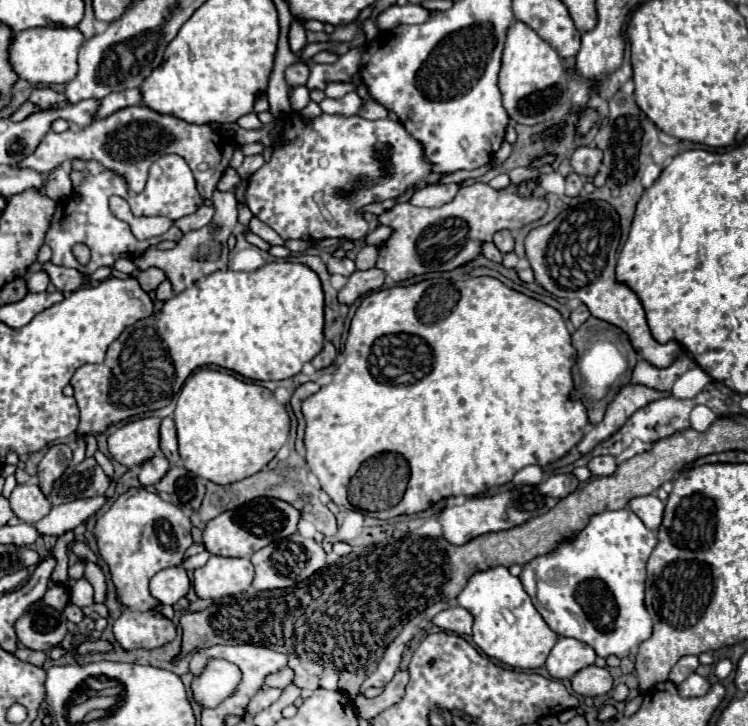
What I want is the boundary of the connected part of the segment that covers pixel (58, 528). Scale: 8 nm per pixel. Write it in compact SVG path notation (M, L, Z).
M85 498L85 500L75 500L69 504L53 506L51 512L35 522L35 530L39 530L41 536L61 536L67 530L77 528L83 524L89 516L93 516L101 506L105 504L105 498Z

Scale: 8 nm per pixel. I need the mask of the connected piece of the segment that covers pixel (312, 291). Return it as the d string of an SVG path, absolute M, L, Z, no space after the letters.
M269 262L251 274L217 270L197 280L185 292L175 294L157 314L125 328L123 334L109 346L101 364L83 364L73 374L71 386L75 388L75 400L81 410L73 462L79 464L85 460L87 436L105 434L111 424L137 418L143 412L165 408L181 390L191 372L201 366L215 364L251 380L285 380L299 374L303 364L317 356L321 348L323 290L319 276L311 268L293 262Z

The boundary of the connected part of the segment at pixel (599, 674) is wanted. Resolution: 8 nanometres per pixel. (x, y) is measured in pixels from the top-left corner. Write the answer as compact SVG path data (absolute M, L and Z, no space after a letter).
M589 666L571 678L571 686L581 696L605 696L613 688L613 678L607 668Z

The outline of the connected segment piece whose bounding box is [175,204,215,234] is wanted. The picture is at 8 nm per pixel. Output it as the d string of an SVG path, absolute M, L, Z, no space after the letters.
M203 204L203 206L197 208L197 212L179 218L175 224L177 224L177 228L185 234L185 232L191 232L191 230L197 230L197 228L203 228L203 226L209 224L214 213L215 209L213 206L205 206L205 204Z

